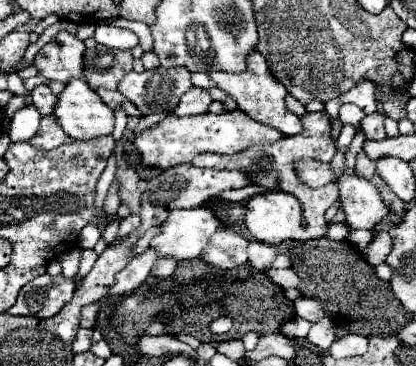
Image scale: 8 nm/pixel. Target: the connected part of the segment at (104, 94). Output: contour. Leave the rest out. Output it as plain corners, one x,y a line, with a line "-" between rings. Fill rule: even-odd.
97,90
97,94
103,98
103,102
109,106
109,108
117,108
117,106
123,106
125,110
127,110
127,114
137,114
137,116
141,116
141,112
119,92
109,92
109,90

